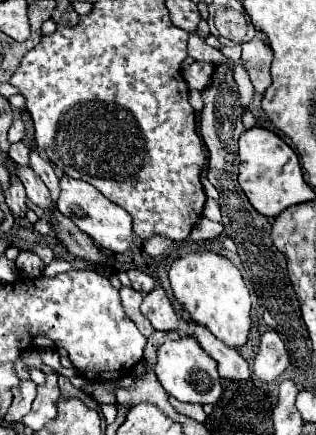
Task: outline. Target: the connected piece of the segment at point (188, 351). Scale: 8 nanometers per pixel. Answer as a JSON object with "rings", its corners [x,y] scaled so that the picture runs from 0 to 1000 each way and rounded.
{"rings":[[[573,777],[560,786],[522,786],[497,809],[491,860],[528,906],[554,910],[573,924],[623,924],[623,929],[680,929],[699,910],[699,869],[687,860],[687,837],[661,814],[649,814],[617,777]]]}

